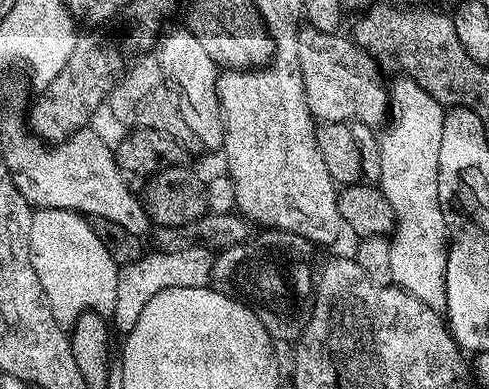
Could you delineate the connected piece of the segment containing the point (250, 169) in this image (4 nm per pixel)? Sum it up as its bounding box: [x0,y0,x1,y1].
[218,67,344,243]

